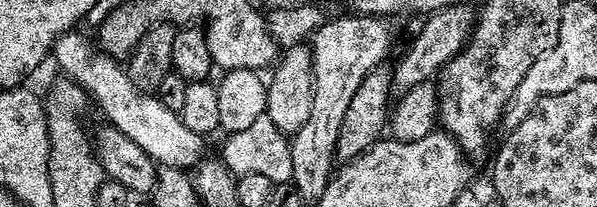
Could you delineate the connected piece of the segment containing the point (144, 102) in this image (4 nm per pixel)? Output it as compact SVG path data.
M80 32L63 34L55 42L53 62L64 70L70 81L79 83L99 101L108 123L118 128L135 144L143 148L154 162L167 167L182 170L194 167L203 156L204 137L185 126L178 113L165 107L152 93L143 93L131 82L126 69L109 54L97 52L96 47L87 43L87 38Z

